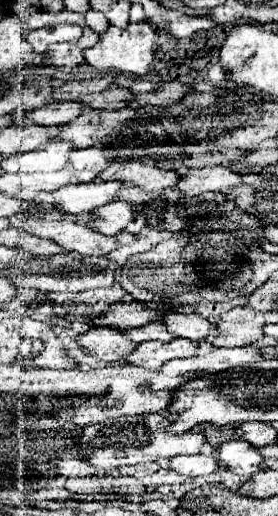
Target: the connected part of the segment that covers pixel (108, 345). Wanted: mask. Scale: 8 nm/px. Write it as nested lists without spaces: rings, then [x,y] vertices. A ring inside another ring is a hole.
[[[95,327],[93,331],[79,337],[79,345],[85,347],[87,353],[93,353],[109,363],[127,359],[129,351],[137,347],[137,343],[129,339],[127,331],[117,327]]]

